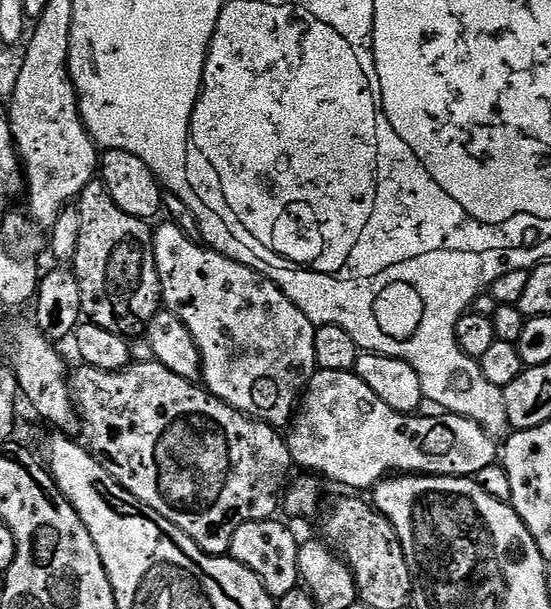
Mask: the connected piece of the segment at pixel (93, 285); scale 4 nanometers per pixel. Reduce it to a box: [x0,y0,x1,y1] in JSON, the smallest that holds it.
[73,178,163,338]

